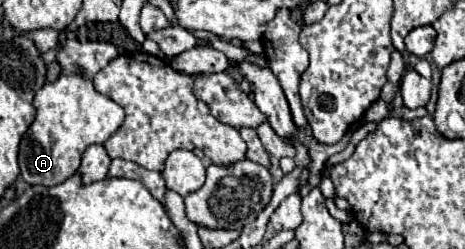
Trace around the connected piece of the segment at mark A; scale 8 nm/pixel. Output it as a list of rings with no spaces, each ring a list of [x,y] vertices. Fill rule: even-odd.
[[[83,71],[61,75],[55,83],[43,85],[33,103],[37,107],[35,121],[19,145],[19,169],[29,185],[63,183],[79,169],[85,149],[93,143],[105,143],[125,121],[123,107],[95,91],[93,81]]]

